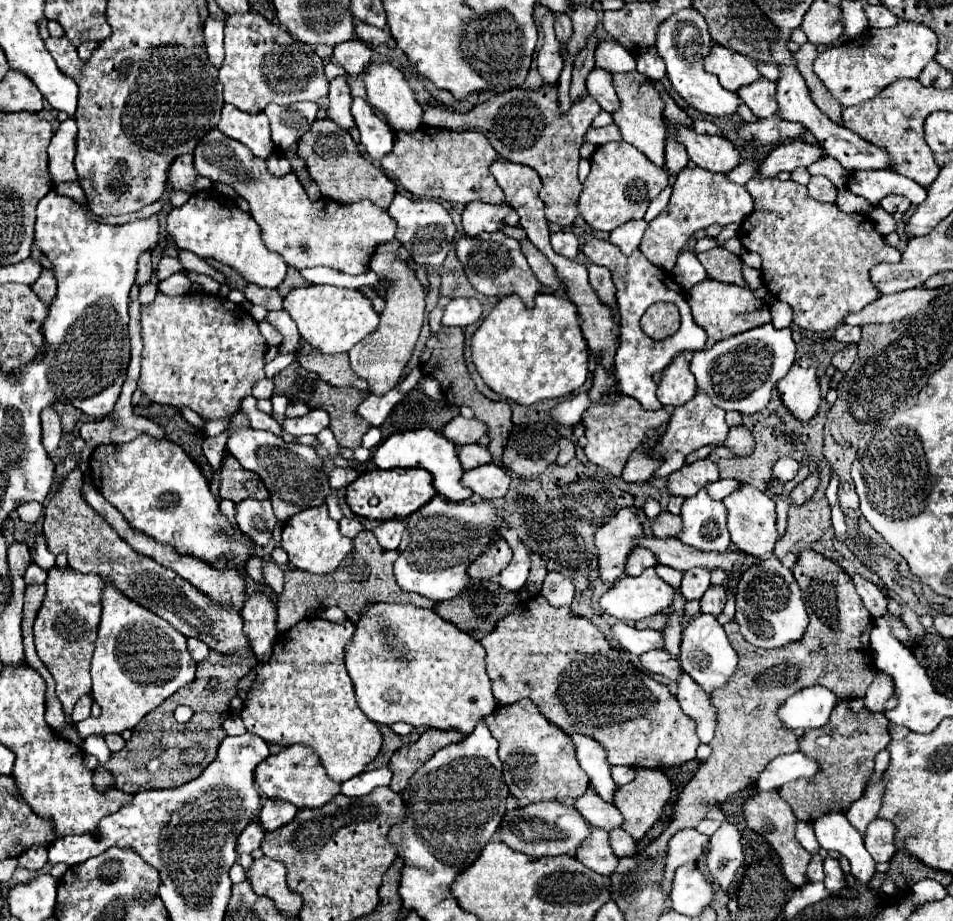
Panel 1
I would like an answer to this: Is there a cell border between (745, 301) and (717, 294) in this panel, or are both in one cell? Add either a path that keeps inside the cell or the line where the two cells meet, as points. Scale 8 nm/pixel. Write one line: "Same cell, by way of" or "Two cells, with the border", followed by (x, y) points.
Same cell, by way of (732, 300)

